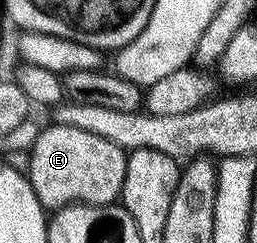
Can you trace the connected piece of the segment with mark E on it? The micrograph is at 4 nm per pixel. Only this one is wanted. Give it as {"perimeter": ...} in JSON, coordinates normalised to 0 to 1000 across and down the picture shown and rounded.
{"perimeter":[[[179,510],[183,523],[128,580],[128,617],[113,630],[113,695],[105,724],[160,856],[179,868],[249,860],[261,844],[436,844],[471,807],[479,720],[494,704],[490,617],[447,588],[416,588],[416,572],[385,572],[385,556],[354,556],[354,539],[307,539],[307,523]]]}

